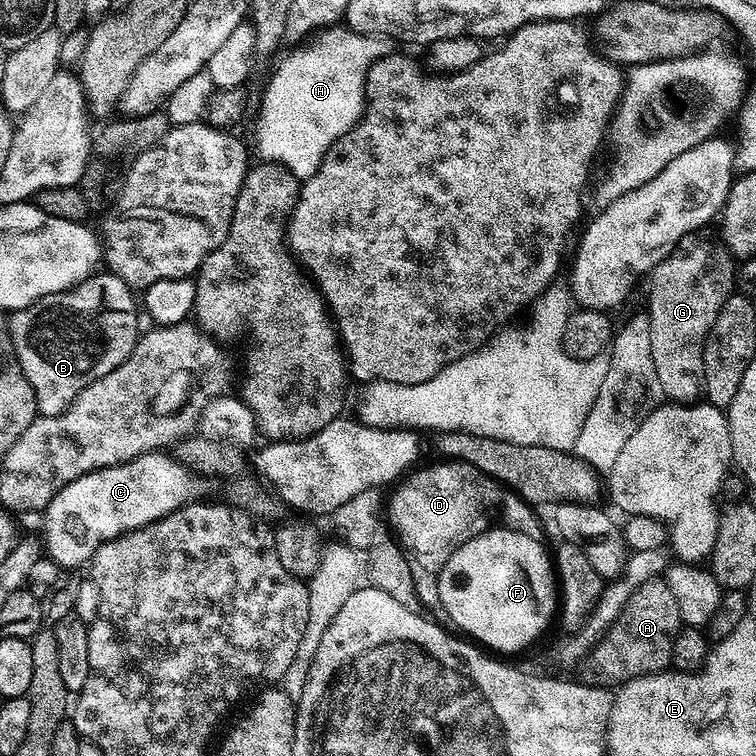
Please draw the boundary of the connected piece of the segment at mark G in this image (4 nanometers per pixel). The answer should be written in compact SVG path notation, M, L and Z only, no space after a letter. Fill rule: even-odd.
M693 234L682 238L676 249L652 269L647 281L646 311L650 318L650 358L654 358L655 374L658 375L664 396L675 403L691 403L701 395L705 376L704 343L709 330L714 326L714 318L718 318L722 310L722 302L733 295L738 284L737 261L715 235L704 235L708 234Z

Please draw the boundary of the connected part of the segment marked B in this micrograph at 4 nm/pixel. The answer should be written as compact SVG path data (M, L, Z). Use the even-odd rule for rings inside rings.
M104 270L89 276L81 284L75 284L69 291L43 296L41 300L19 308L7 317L10 338L14 342L22 374L26 374L30 386L34 386L36 410L39 415L61 416L78 398L78 394L82 394L82 390L90 386L90 382L110 374L110 370L126 362L142 332L140 320L136 317L138 300L132 296L135 296L133 289L129 288L126 282L122 282L122 278Z

